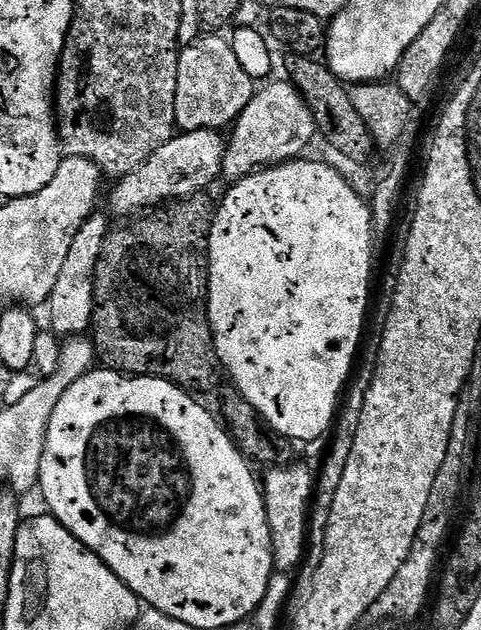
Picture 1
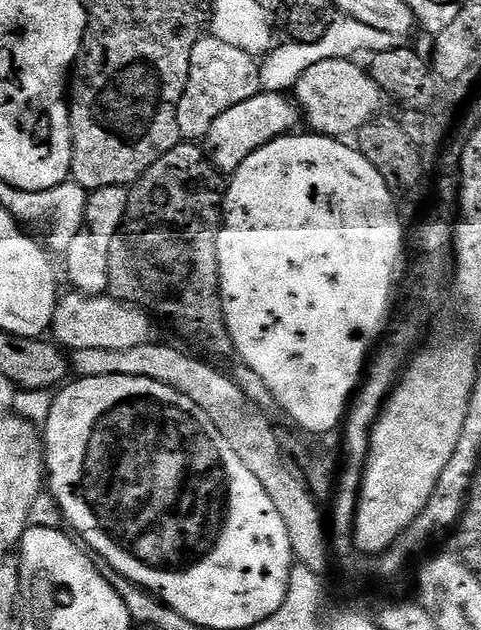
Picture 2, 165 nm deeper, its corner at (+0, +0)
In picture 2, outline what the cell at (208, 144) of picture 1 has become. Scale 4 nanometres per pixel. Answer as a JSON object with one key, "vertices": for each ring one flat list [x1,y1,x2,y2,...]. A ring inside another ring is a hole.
{"vertices":[[259,91,256,95,230,106,222,118,217,118,210,126,206,137,206,148,210,153,211,163,217,172,231,174,254,152,254,150,277,140,279,136,289,135,297,120,298,108,283,92],[288,98,288,100,287,100],[212,151,212,152,211,152]]}

